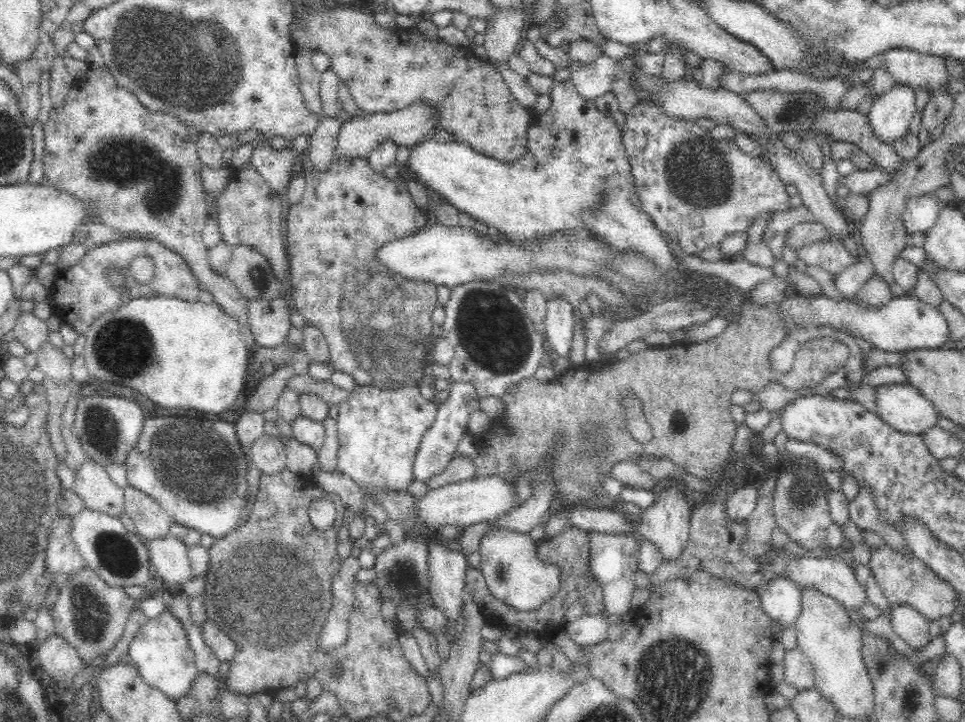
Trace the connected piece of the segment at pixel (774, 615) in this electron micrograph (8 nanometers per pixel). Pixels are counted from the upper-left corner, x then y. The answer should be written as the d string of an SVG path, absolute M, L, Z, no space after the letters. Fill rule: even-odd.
M774 575L761 588L760 603L762 611L771 622L779 626L793 626L800 616L802 591L796 583L784 575Z

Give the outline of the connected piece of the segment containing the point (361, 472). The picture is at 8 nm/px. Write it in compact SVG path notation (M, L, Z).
M358 385L352 392L352 398L339 404L336 419L338 435L338 466L335 472L348 476L360 487L363 495L376 501L375 495L381 491L409 493L410 485L415 480L413 471L416 452L424 434L432 426L439 407L437 400L422 397L419 385L399 386L395 389L377 385Z

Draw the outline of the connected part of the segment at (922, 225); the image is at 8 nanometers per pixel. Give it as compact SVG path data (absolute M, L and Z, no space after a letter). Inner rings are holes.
M934 193L914 197L906 202L903 212L904 230L909 234L921 232L925 234L938 220L941 201Z

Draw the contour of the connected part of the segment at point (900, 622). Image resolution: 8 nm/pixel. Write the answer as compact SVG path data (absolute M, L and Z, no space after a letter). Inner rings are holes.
M910 606L894 607L890 620L894 634L912 650L920 651L933 640L929 633L929 621Z

